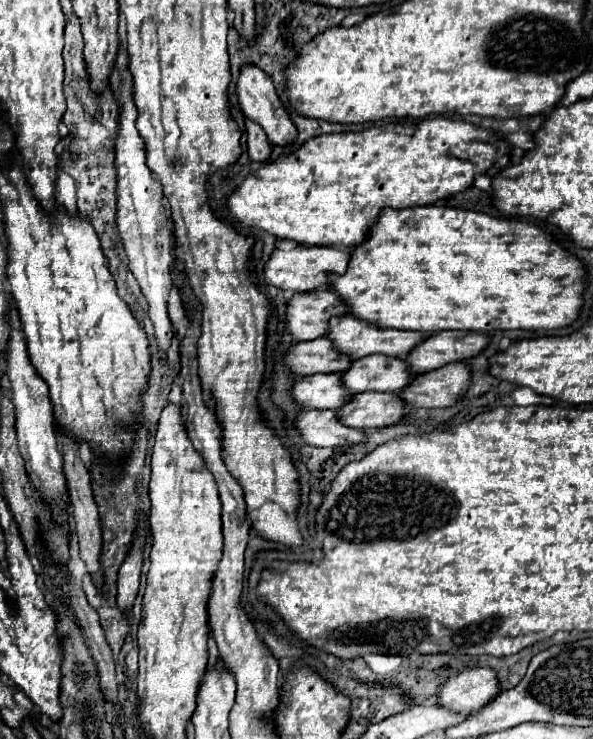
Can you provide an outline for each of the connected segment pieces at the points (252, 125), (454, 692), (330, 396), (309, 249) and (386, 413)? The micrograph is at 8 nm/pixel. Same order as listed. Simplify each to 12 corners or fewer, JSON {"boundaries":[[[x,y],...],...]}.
{"boundaries":[[[244,118],[250,160],[264,162],[270,156],[266,132]],[[470,668],[440,684],[436,702],[470,714],[500,686],[492,668]],[[338,374],[298,376],[302,408],[338,410],[350,398]],[[276,248],[264,280],[290,292],[326,286],[344,274],[348,250]],[[354,394],[338,410],[344,426],[380,428],[406,412],[396,394]]]}

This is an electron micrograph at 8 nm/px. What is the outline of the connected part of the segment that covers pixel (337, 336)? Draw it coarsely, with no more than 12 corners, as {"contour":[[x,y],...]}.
{"contour":[[334,316],[326,338],[350,358],[402,358],[428,334]]}

